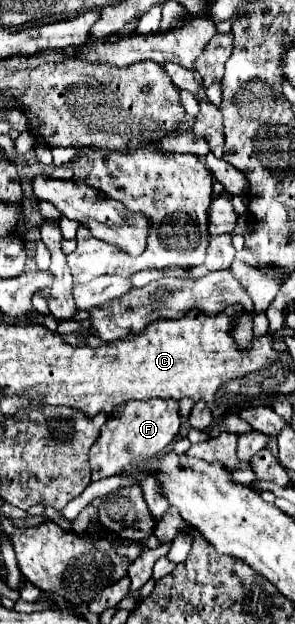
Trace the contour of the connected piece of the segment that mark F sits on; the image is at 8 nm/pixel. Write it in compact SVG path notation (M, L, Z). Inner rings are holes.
M149 399L149 401L133 401L123 405L121 413L109 419L109 423L103 425L99 441L89 451L89 467L91 467L91 479L103 479L111 477L115 473L123 473L133 469L133 465L147 463L155 459L161 451L169 447L169 443L175 439L181 419L179 419L179 405L177 401L159 401L159 399Z

